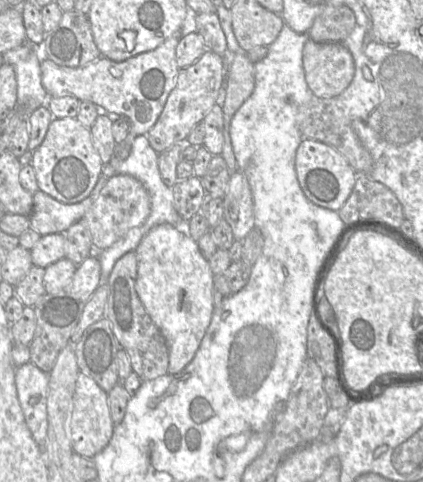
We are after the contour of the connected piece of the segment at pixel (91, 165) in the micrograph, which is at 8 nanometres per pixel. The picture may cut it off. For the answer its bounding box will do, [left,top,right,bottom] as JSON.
[30,118,104,204]

